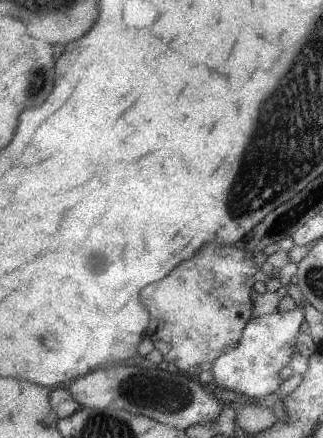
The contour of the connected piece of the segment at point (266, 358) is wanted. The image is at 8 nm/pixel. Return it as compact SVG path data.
M303 304L297 309L290 312L273 312L262 316L255 316L248 328L244 331L242 344L233 351L226 353L219 358L218 363L214 365L214 376L216 380L214 386L232 389L233 392L242 393L247 397L263 397L269 398L273 392L279 388L281 382L281 372L286 366L289 367L291 360L299 348L299 336L301 336L301 326L305 322L305 312Z

